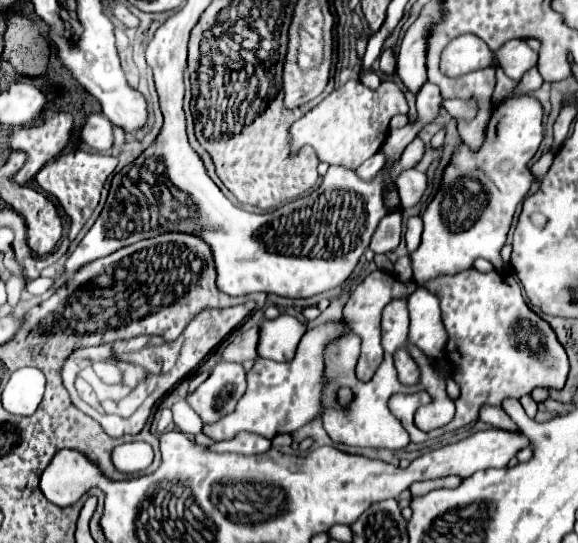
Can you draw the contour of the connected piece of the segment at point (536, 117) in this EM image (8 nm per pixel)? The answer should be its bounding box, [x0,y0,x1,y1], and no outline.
[410,96,544,282]

